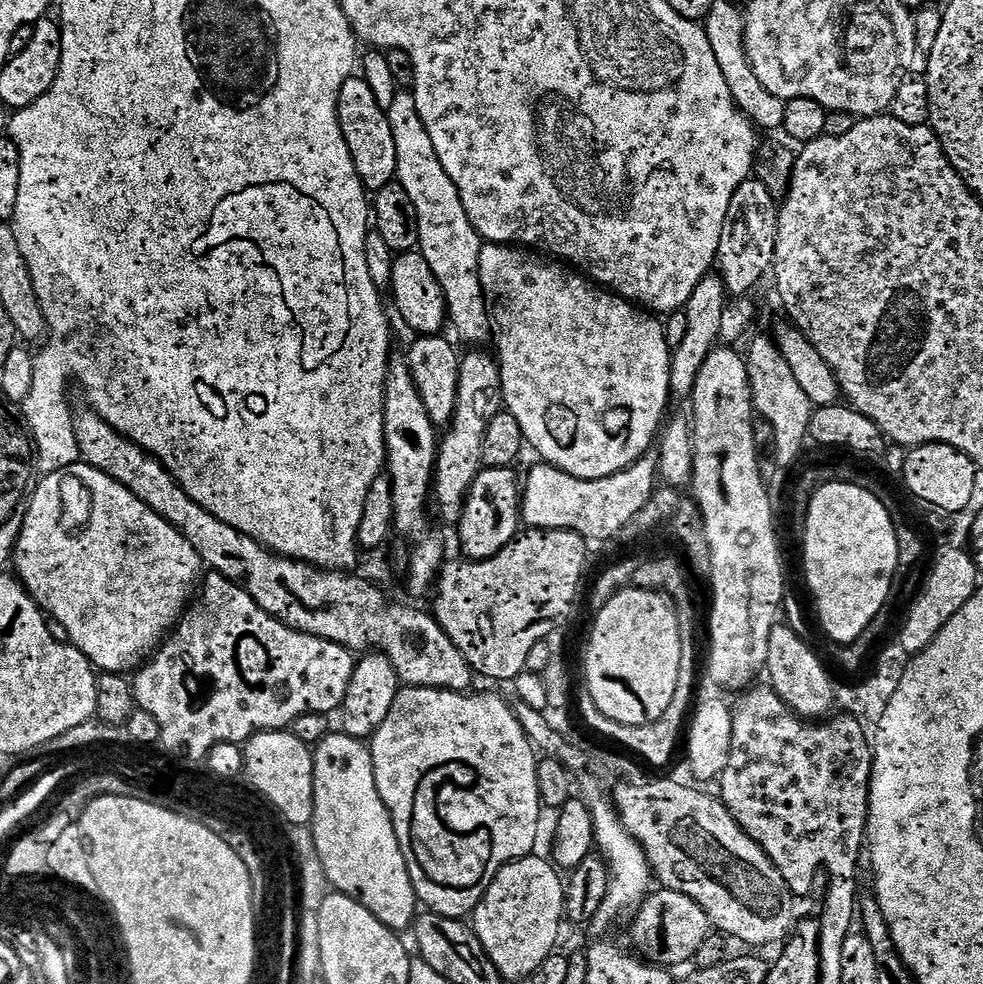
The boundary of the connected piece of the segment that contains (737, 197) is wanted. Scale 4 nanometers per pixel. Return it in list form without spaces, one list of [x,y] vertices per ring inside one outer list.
[[[754,178],[746,179],[734,194],[726,222],[722,226],[722,238],[718,246],[718,275],[724,280],[729,297],[744,298],[760,284],[764,275],[769,275],[776,262],[778,242],[778,202],[770,198],[766,186]]]

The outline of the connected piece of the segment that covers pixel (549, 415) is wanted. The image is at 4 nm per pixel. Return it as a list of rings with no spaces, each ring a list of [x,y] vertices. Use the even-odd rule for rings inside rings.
[[[485,243],[480,249],[480,281],[485,298],[488,299],[494,325],[494,344],[500,347],[498,360],[572,360],[572,376],[500,376],[500,395],[503,407],[514,416],[521,426],[527,447],[537,452],[545,464],[552,464],[560,471],[573,475],[576,479],[598,480],[617,475],[639,462],[653,447],[652,439],[661,431],[665,423],[664,411],[670,405],[671,364],[673,349],[668,348],[668,336],[655,315],[638,311],[637,305],[623,296],[605,291],[603,287],[589,282],[579,271],[565,266],[552,258],[545,258],[532,250],[507,244]]]

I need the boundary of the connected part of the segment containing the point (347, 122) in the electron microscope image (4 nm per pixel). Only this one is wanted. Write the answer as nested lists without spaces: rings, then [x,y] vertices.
[[[363,78],[347,80],[338,98],[338,122],[346,146],[350,146],[350,158],[354,158],[354,170],[369,193],[381,192],[387,184],[396,180],[398,154],[394,151],[394,130],[390,130],[388,114],[374,98],[374,91]]]

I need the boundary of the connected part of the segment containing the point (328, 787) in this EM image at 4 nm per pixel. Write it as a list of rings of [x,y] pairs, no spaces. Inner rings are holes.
[[[336,730],[315,745],[312,761],[314,814],[310,840],[318,850],[329,885],[366,906],[387,928],[411,929],[418,915],[416,891],[392,816],[382,802],[382,794],[378,794],[371,747]]]

